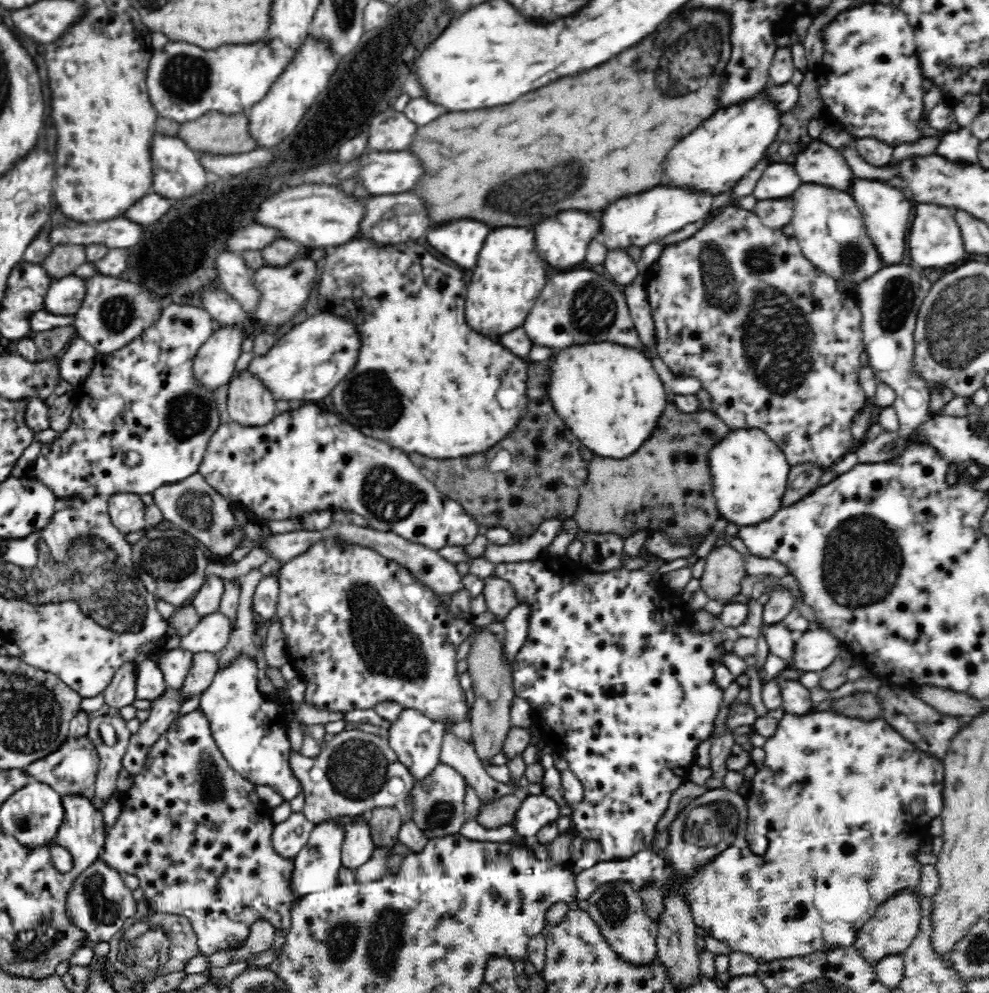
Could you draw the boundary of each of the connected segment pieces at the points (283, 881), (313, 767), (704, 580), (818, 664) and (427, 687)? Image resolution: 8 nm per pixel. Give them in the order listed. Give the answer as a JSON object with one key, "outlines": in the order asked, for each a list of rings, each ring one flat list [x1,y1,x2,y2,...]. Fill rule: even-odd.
{"outlines":[[[200,710,189,713,187,716,175,720,170,725,168,731,152,746,146,758,144,768,140,774,132,777,132,786,119,795,122,811,116,822,107,831,104,844,103,858,108,865,118,869,120,872,127,872,137,876,140,880,139,886,144,892,148,909,153,914,170,913,180,914,190,917,194,932,197,936,197,944,202,954,209,956,220,950,225,950,227,946,236,944,246,944,245,938,248,936,250,925,258,918,266,919,274,926,274,930,287,932,291,927,291,908,294,906,289,895,289,885,293,861,278,856,271,845,271,832,274,828,270,820,270,810,264,809,256,794,256,785,238,774,225,756,215,744,212,732,206,717]],[[358,729,344,730,336,734,330,742,323,744,322,753,316,758,306,758,300,752,290,750,287,759,290,770,303,788,303,814,315,827,338,817,367,814,378,806,401,806,416,782,416,775,412,773,412,769,398,759,398,755,392,751,385,738]],[[732,544,712,547,700,576,702,589,710,599,728,603,741,592,740,583,747,575,745,558]],[[811,627,796,641,791,666,804,672,820,672,832,665,833,660,841,651,841,642,831,632]],[[328,535,323,539,313,542,302,554,291,558,286,564,281,565,278,570,278,582,280,590,276,605,276,616,282,621,284,633,286,633,286,643,288,643,288,662,294,667,298,676,306,681,306,691,304,702,314,704,325,710,333,712,350,712,350,710,375,710,384,702,397,703,403,710,414,709,432,719,438,719,445,723,462,722,470,719,466,707,466,696,460,686,458,675,456,675,456,650,450,650,443,644,446,638,446,631,449,629,450,622,441,607,441,602,433,594,420,584,408,570,402,568,395,562,390,562,384,558,377,550,350,543,340,539,338,535]]]}

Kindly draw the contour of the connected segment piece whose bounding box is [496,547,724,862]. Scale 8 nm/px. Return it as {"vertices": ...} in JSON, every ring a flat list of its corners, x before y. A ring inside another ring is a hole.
{"vertices":[[643,547,639,556,648,558,648,566,642,570,612,570,606,573,584,573,582,578,562,576,556,564,546,562,546,559,526,560,518,562,500,562,496,564,496,577,510,581,518,602,528,601,532,605,530,614,530,630,526,636,524,646,513,658,513,676,517,696,526,700,532,708,531,726,539,732,540,740,552,750,552,753,562,753,568,762,569,769,584,782,584,798,577,804,572,814,572,830,584,841,597,842,601,847,600,861,628,860,645,850,649,850,655,833,655,824,668,808,670,795,683,782,689,780,690,769,695,763,695,751,700,743,708,739,714,731,717,715,724,702,724,694,714,683,714,671,721,664,722,650,719,648,724,638,720,631,712,629,707,633,695,632,692,629,690,618,673,606,658,606,655,598,656,570,660,568,655,555,649,554]]}

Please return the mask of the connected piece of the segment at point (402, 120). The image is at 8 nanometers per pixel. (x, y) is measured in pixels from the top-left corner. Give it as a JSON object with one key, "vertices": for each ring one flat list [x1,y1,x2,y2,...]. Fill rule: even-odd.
{"vertices":[[394,108,374,117,368,130,368,149,376,151,406,150,418,128,402,111]]}

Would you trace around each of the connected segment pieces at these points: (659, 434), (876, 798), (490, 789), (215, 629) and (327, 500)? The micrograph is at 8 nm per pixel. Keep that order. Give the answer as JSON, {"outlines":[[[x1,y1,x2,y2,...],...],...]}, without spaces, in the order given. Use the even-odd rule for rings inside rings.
{"outlines":[[[673,402,669,403,652,438,632,456,622,460,592,458,590,474,581,488,574,520,585,532,617,534,620,538,630,538,640,530,646,530,649,537,654,532,661,532,668,542,676,546,688,546,682,540,690,540,690,546,696,548,704,542,706,534,716,528,721,517,713,493,710,452,730,432,732,429,712,410,687,413,678,410]],[[815,712,809,716,796,717,785,714,778,722,777,732,766,741,762,748,765,751,763,769,759,770,752,780,752,790,746,795,749,816,745,835,735,838,732,846,729,846,718,856,712,858,710,864,706,864,696,878,680,884,680,893,686,895,690,903,690,910,696,926,703,928,706,935,716,938,718,942,730,946,733,952,749,955,762,963,776,959,808,955,822,950,844,949,854,945,857,931,871,917,874,916,878,906,886,900,909,891,914,894,919,892,921,879,920,860,918,852,922,842,930,840,928,828,932,818,940,816,944,809,944,765,940,757,936,757,932,751,921,750,899,733,894,725,886,721,884,717,877,719,861,719,851,717,839,712],[762,834,768,838,768,850,758,856,750,850,748,836]],[[446,732,439,759,442,763,455,768,465,779,481,803,490,807,506,796,528,796,541,793,542,783,535,783,523,787,515,787,510,783,500,783,486,773,482,759,478,757,473,744,458,738,452,732]],[[216,611,201,617,200,622,188,634,170,639,167,646,177,647,193,654,217,653,228,644,229,640,228,619]],[[306,402,298,409,289,409,286,412,282,412,266,426,244,426,232,420,228,420,227,423,221,423,208,442,204,460,202,460,202,465,199,467,199,473,204,476,208,484,212,485,216,491,224,495,232,504,254,511,259,518,262,518,263,522,270,519,300,519,304,513,344,508,363,516,367,520,368,526,372,529,395,532,410,541,424,544,424,546,434,550,445,546,468,546,468,544,472,544,472,541,480,532,480,524,468,511,464,510,461,503,456,501,456,499,448,498,442,491,438,490,434,483,426,480,420,470,406,458,406,454,402,454,398,448,388,446,388,443,383,440,366,436,354,430,347,422,343,422,338,415,322,409,316,402]]]}

